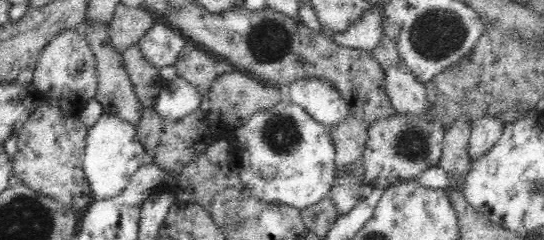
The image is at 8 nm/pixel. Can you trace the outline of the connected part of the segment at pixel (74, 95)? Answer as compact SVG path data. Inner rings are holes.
M77 28L64 29L62 33L52 37L52 41L49 41L48 45L42 49L31 83L47 99L64 98L75 104L80 101L86 103L97 94L98 74L95 65L94 52L84 38L84 34L78 33Z

